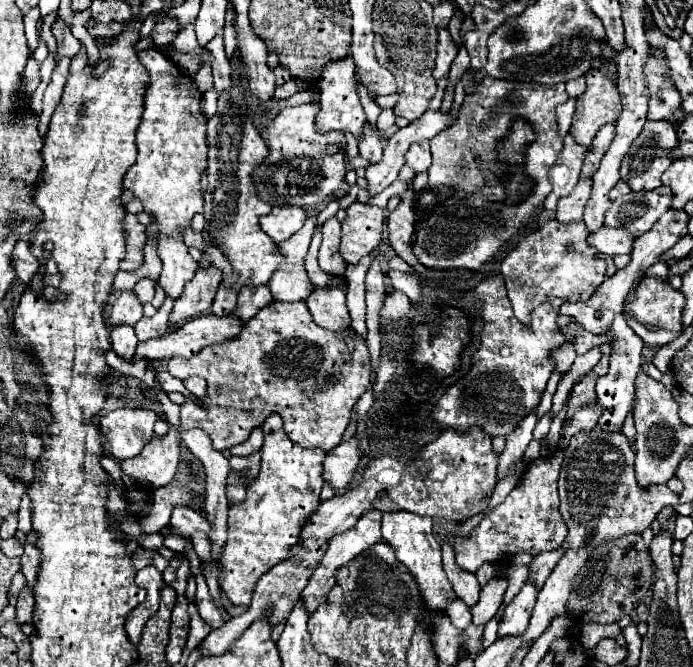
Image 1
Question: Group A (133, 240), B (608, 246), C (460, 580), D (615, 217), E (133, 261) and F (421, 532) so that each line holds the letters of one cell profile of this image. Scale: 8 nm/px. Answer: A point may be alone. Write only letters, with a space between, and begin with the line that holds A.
A E
B
C
D
F

